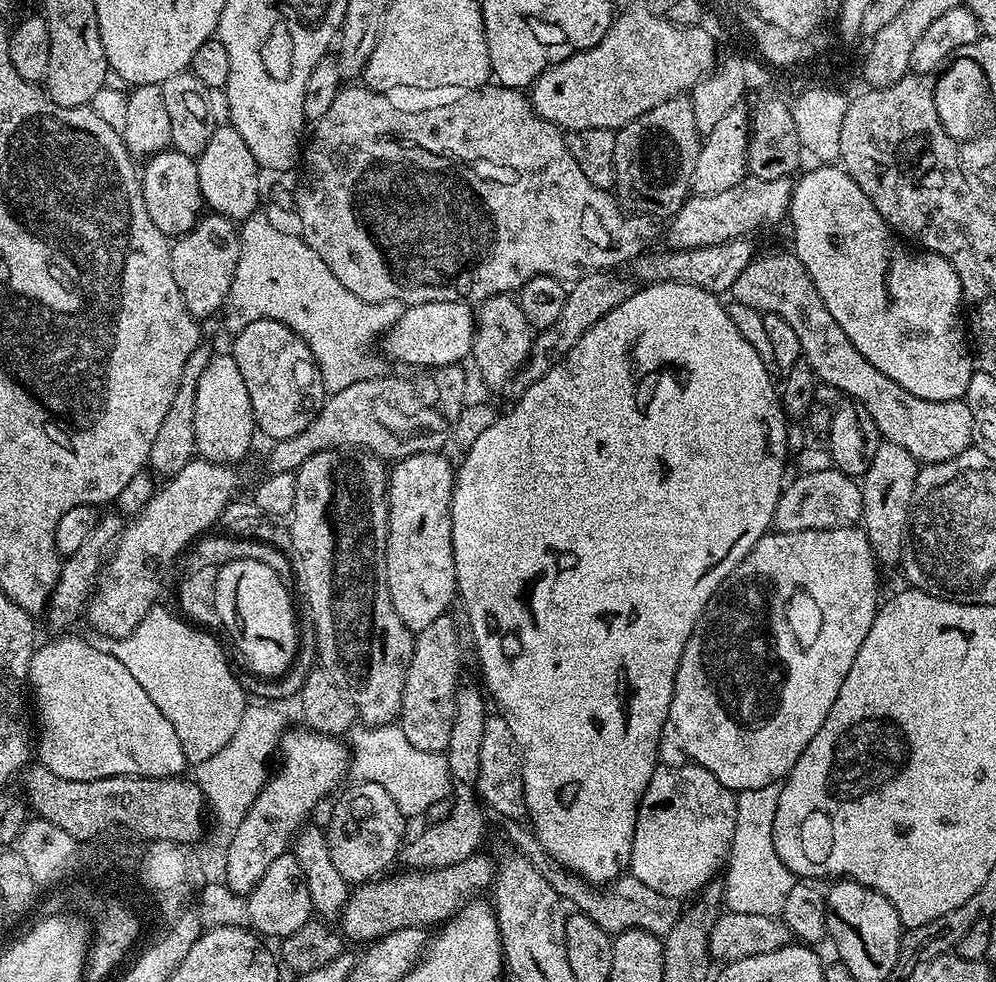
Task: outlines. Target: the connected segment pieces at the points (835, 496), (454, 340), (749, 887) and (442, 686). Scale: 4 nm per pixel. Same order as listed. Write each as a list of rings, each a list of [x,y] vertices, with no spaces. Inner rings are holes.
[[[835,466],[826,470],[818,470],[817,473],[806,473],[796,476],[797,480],[789,479],[784,485],[784,491],[778,498],[778,506],[775,510],[773,529],[778,532],[796,533],[806,529],[844,528],[855,525],[864,512],[863,494],[861,485],[851,476],[845,476]]]
[[[443,300],[442,302],[426,302],[413,304],[401,311],[399,320],[388,329],[383,337],[384,348],[396,360],[404,364],[425,364],[425,369],[445,368],[448,364],[460,364],[469,359],[472,341],[476,335],[477,317],[467,303],[462,300]]]
[[[779,783],[735,793],[736,829],[726,859],[728,876],[724,886],[724,898],[731,911],[779,916],[782,906],[786,906],[786,894],[790,894],[794,877],[774,850],[774,814],[779,797]]]
[[[445,614],[434,618],[426,630],[415,633],[412,642],[412,657],[406,670],[406,686],[398,723],[414,746],[420,750],[447,753],[450,730],[454,730],[456,713],[456,690],[460,680],[460,632]]]

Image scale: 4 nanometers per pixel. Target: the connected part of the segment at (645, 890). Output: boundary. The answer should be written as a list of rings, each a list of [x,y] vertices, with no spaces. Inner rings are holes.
[[[502,818],[500,824],[508,838],[507,843],[527,857],[534,868],[542,874],[542,878],[545,878],[546,882],[554,887],[555,892],[563,901],[572,902],[574,904],[572,906],[577,911],[583,912],[585,916],[589,916],[592,921],[597,922],[602,930],[615,934],[637,928],[663,938],[678,922],[682,911],[679,899],[650,889],[631,874],[621,874],[615,880],[608,881],[607,884],[595,887],[577,876],[576,873],[560,868],[557,860],[542,846],[535,832],[523,821]]]

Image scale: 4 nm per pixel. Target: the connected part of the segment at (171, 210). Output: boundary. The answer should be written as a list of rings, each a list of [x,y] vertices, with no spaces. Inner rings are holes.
[[[175,150],[160,152],[147,161],[142,168],[142,183],[144,186],[144,201],[146,210],[162,230],[162,234],[169,238],[179,238],[185,232],[202,219],[202,211],[205,207],[204,199],[198,186],[198,166],[191,156]]]

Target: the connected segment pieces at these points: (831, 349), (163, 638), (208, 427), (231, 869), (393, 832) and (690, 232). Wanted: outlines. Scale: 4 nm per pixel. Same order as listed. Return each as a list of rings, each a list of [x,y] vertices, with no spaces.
[[[791,251],[772,252],[769,256],[757,255],[742,270],[742,274],[738,275],[730,292],[731,295],[736,295],[733,297],[737,304],[745,304],[765,314],[786,318],[786,322],[790,322],[790,326],[794,326],[794,334],[798,334],[803,359],[807,360],[808,365],[815,370],[817,381],[827,382],[832,388],[837,388],[845,397],[855,398],[863,404],[864,409],[870,414],[870,418],[874,418],[876,429],[879,430],[881,437],[890,443],[897,443],[898,446],[902,446],[903,450],[908,450],[921,465],[946,462],[973,447],[974,421],[967,402],[963,399],[927,400],[918,398],[918,394],[910,394],[910,390],[906,390],[898,382],[894,382],[886,374],[882,374],[882,370],[878,370],[878,366],[871,364],[851,344],[845,330],[842,330],[819,296],[810,274]]]
[[[160,607],[151,608],[146,618],[138,622],[138,626],[129,636],[123,636],[115,641],[114,655],[118,662],[122,662],[122,666],[126,666],[126,670],[130,670],[130,674],[134,674],[138,686],[142,686],[146,694],[150,694],[150,702],[154,702],[154,706],[158,706],[158,710],[166,714],[170,726],[174,726],[174,734],[178,734],[185,761],[195,766],[206,762],[211,755],[223,750],[230,742],[239,722],[242,721],[246,699],[244,700],[244,692],[240,689],[240,684],[236,681],[219,642],[214,637],[207,636],[207,631],[181,618],[175,611],[167,612]]]
[[[231,354],[213,355],[197,380],[197,398],[194,402],[194,438],[196,452],[213,464],[235,465],[252,448],[252,435],[257,435],[256,421],[252,419],[250,394],[242,382],[242,370]]]
[[[288,730],[284,733],[278,749],[280,769],[277,772],[275,769],[268,776],[264,788],[257,794],[244,820],[231,829],[232,841],[224,856],[225,872],[222,880],[234,892],[247,894],[252,891],[258,878],[266,874],[266,866],[270,866],[274,858],[289,851],[296,833],[307,821],[304,819],[307,818],[308,811],[327,792],[335,793],[341,787],[340,779],[349,775],[350,752],[345,745],[344,748],[340,745],[341,741],[337,737],[323,736],[321,732],[311,730],[303,731]]]
[[[356,782],[351,786],[353,788],[345,787],[339,793],[340,801],[333,806],[332,817],[329,818],[328,824],[326,823],[326,835],[330,858],[334,861],[338,874],[342,874],[342,878],[346,878],[349,885],[355,886],[363,884],[366,880],[375,880],[393,867],[391,864],[398,860],[406,840],[406,835],[404,836],[406,817],[398,810],[394,798],[390,798],[390,794],[386,794],[382,786],[374,782]]]
[[[748,174],[738,186],[722,190],[718,194],[689,195],[688,200],[671,217],[668,228],[669,249],[710,247],[724,241],[747,237],[748,232],[763,224],[776,224],[789,215],[792,202],[793,181],[783,176],[777,180],[763,180]]]

